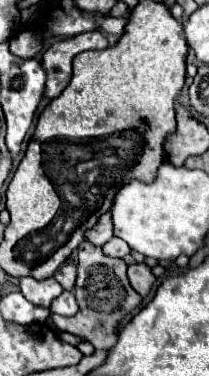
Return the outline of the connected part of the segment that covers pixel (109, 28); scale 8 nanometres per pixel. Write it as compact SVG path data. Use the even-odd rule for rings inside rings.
M111 18L111 20L107 20L107 24L103 24L103 32L121 36L125 32L125 26L127 26L125 18Z

